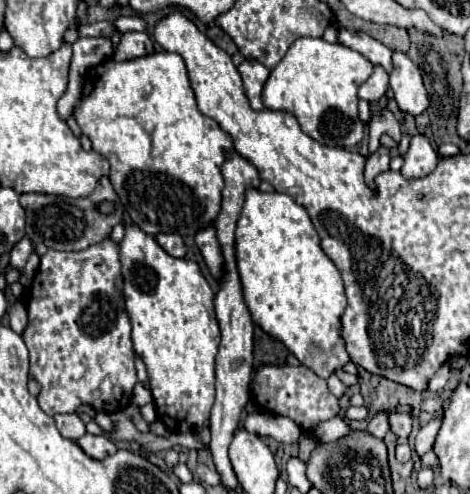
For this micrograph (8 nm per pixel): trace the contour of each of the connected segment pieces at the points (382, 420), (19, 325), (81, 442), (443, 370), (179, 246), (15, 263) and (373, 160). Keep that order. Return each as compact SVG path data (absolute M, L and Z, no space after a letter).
M377 411L377 413L373 415L373 419L369 421L369 425L367 425L367 431L369 431L371 435L375 435L375 437L383 439L383 437L385 437L385 433L389 431L387 415L389 415L389 411Z
M17 301L9 315L11 315L11 329L21 335L25 331L25 327L27 327L27 307L25 307L25 303Z
M85 433L81 439L77 439L77 445L91 457L91 459L105 459L117 451L115 443L101 435L89 435Z
M441 365L439 371L427 381L427 391L431 391L431 393L439 393L439 391L445 387L445 383L447 383L449 373L451 373L449 365Z
M159 233L155 239L169 255L185 257L187 249L185 249L185 243L183 243L183 239L179 235L175 235L175 233Z
M27 237L21 239L21 241L13 247L13 251L11 251L11 267L15 267L15 269L23 269L31 253L33 253L33 245L31 245L31 241L29 241Z
M379 147L379 151L375 155L371 155L365 163L365 183L367 187L375 189L375 177L383 171L389 169L389 149L387 147Z

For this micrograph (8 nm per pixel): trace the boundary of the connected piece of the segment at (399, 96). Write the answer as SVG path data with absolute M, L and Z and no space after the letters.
M393 53L393 71L389 85L401 111L417 117L429 107L429 95L423 85L421 71L415 67L415 63L411 63L411 59L407 59L405 53Z

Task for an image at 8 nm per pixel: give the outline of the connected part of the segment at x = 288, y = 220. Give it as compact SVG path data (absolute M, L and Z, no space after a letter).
M249 187L235 229L235 263L241 279L243 299L251 311L253 323L281 341L299 359L299 363L323 379L329 379L335 369L349 363L349 353L345 351L341 337L341 315L343 307L347 305L343 279L337 267L319 247L317 231L303 207L299 207L289 195L261 193L259 189Z

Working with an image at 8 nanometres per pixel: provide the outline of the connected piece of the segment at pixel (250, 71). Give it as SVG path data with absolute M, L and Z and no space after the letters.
M247 59L243 61L239 67L239 73L241 73L241 79L243 79L243 87L245 87L245 95L251 103L251 107L255 111L263 109L263 103L261 103L261 91L263 91L263 85L269 77L269 69L263 67L259 61L255 59Z

